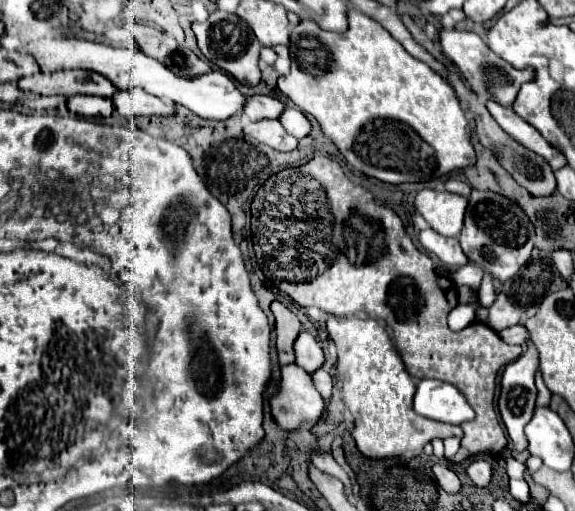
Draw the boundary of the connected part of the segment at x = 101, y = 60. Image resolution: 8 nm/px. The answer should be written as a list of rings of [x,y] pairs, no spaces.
[[[61,38],[61,40],[35,40],[25,46],[25,52],[29,52],[37,62],[41,72],[55,72],[55,70],[67,70],[67,68],[81,68],[81,70],[91,70],[97,72],[105,78],[111,80],[111,84],[119,90],[127,90],[133,86],[143,88],[145,92],[159,96],[163,100],[173,100],[175,104],[181,104],[195,112],[201,118],[207,120],[227,120],[233,114],[241,112],[245,106],[247,96],[243,96],[237,88],[237,82],[221,72],[213,70],[205,76],[197,78],[179,78],[175,76],[165,64],[159,60],[147,56],[141,52],[137,46],[133,48],[113,48],[97,42],[87,42],[87,40],[77,40],[77,38]]]

